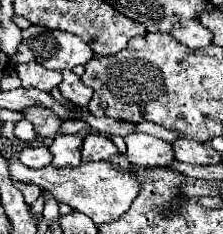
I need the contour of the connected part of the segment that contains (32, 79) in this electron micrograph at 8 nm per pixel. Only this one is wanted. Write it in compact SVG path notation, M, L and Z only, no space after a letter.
M25 63L17 65L17 75L21 79L23 87L35 87L41 91L51 91L61 83L61 73L59 71L49 71L41 67L41 63Z

